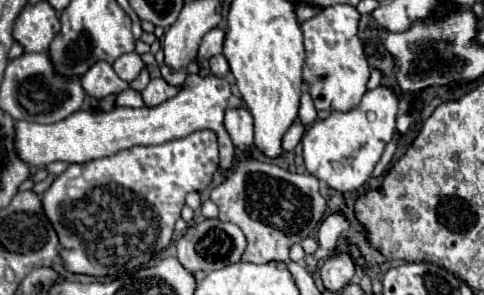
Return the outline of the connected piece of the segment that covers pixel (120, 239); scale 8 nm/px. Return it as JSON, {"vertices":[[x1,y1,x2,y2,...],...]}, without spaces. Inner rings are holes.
{"vertices":[[207,129,157,147,131,147,105,159,69,165,69,169,61,173,43,195,45,215,53,221,63,247,61,255,67,261,65,269,73,273,117,277,147,263,171,243,175,221,185,205,185,195,191,191,203,191,211,183,217,167,217,135]]}

